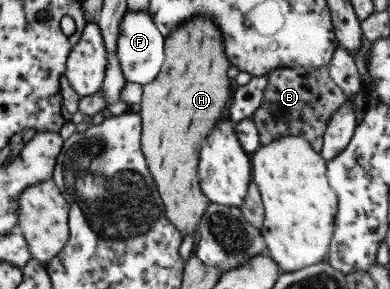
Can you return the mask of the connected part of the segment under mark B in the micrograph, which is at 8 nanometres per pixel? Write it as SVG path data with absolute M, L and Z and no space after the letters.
M300 65L276 68L266 76L268 81L261 107L253 113L251 119L259 134L259 147L293 136L306 139L312 145L312 149L320 153L330 117L346 99L340 86L330 77L329 66L312 69Z

